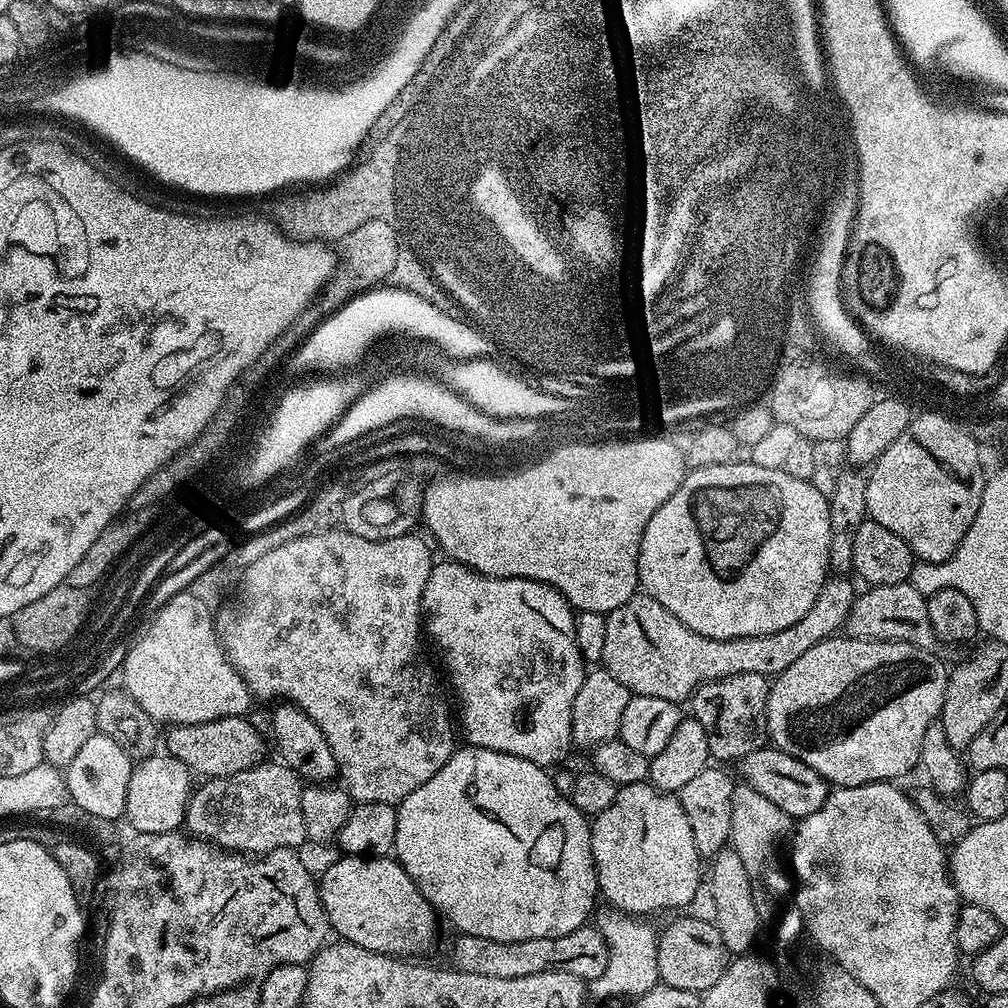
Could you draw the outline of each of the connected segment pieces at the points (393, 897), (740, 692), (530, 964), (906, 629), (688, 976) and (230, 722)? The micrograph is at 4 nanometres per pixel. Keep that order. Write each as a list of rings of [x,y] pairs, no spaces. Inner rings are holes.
[[[347,854],[339,857],[324,872],[324,877],[319,877],[318,891],[320,893],[320,904],[324,908],[324,916],[328,919],[329,929],[333,933],[337,932],[341,941],[349,944],[357,944],[371,952],[383,952],[386,956],[394,956],[397,958],[416,958],[419,952],[424,952],[436,940],[436,920],[438,921],[438,913],[432,907],[432,903],[418,890],[418,886],[412,881],[410,876],[406,874],[406,870],[401,866],[400,861],[388,856],[349,856]]]
[[[734,674],[730,678],[712,680],[702,684],[692,693],[690,705],[691,715],[699,724],[711,726],[716,720],[716,732],[708,732],[708,756],[720,762],[724,752],[732,752],[736,747],[748,750],[753,747],[752,731],[761,727],[768,711],[769,677],[762,674]]]
[[[587,924],[558,938],[526,939],[522,942],[494,942],[477,936],[457,935],[452,944],[451,967],[458,972],[486,974],[486,978],[526,978],[542,972],[562,971],[589,982],[605,974],[609,948],[597,927]]]
[[[911,582],[872,586],[857,595],[843,631],[854,640],[897,640],[915,648],[937,647],[938,641],[930,626],[928,601]]]
[[[684,916],[664,928],[657,939],[657,974],[659,983],[678,990],[703,994],[722,978],[730,963],[730,955],[713,921],[699,920],[696,916]]]
[[[223,716],[201,724],[177,724],[167,729],[168,737],[163,737],[162,744],[167,755],[174,757],[188,767],[189,773],[200,775],[200,778],[229,776],[238,774],[247,768],[261,763],[264,756],[264,740],[260,732],[241,716]]]

